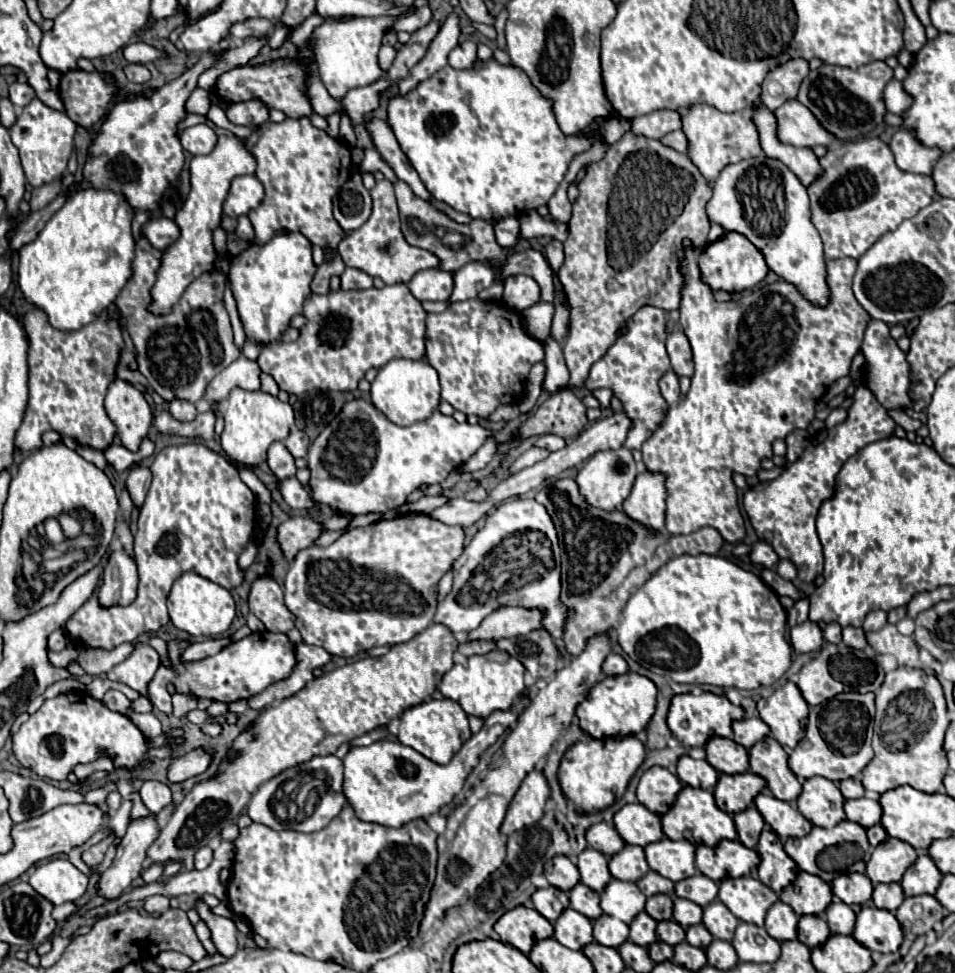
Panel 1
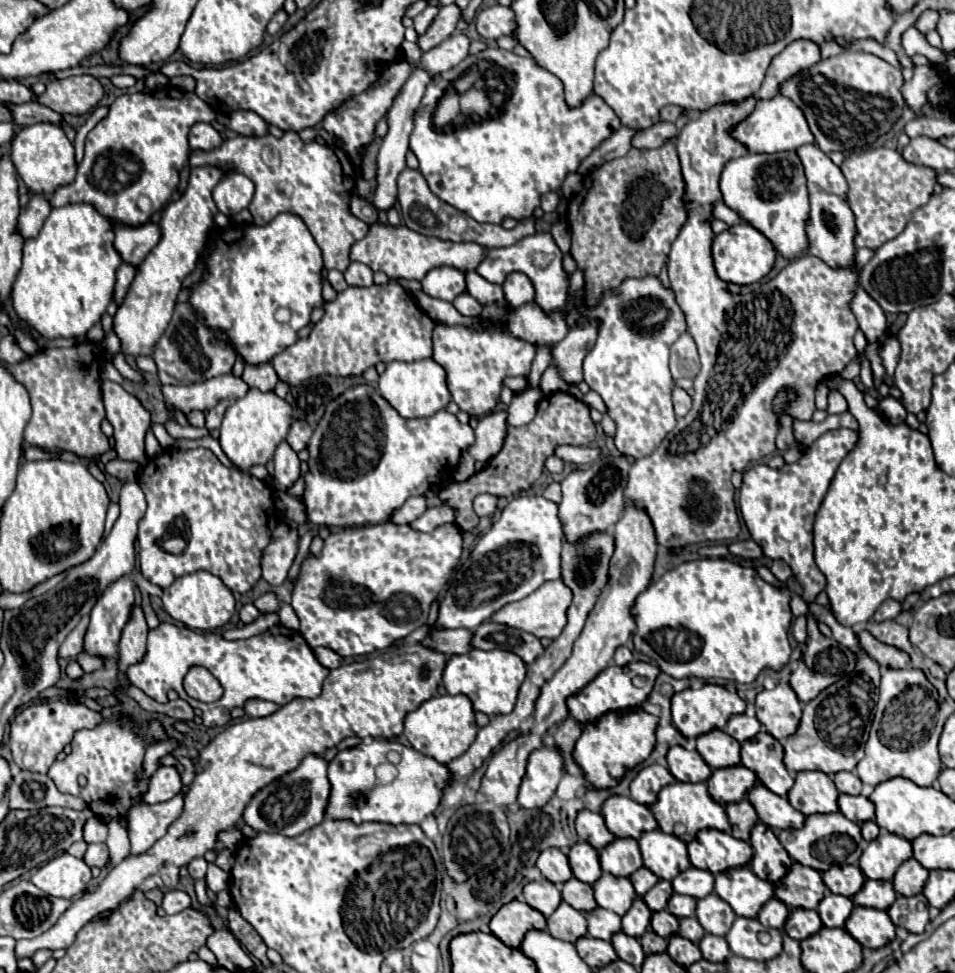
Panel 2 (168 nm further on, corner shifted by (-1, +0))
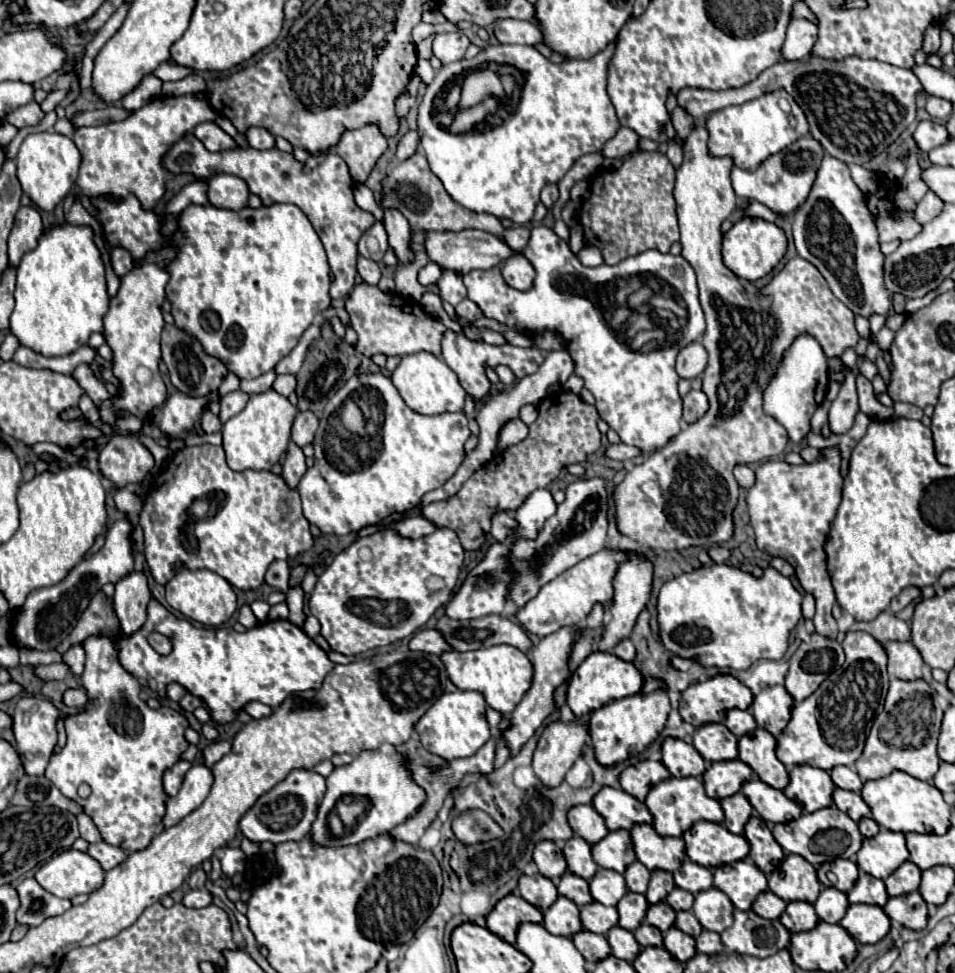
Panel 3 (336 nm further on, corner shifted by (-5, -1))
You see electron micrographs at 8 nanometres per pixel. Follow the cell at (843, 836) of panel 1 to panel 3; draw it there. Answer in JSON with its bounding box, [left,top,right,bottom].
[772,806,862,866]

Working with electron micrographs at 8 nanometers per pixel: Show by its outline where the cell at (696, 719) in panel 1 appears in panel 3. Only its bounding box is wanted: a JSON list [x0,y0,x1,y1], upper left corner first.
[680,674,752,728]

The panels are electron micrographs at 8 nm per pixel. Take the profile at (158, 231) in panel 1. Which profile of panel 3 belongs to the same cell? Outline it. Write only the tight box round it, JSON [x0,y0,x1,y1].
[110,248,134,278]

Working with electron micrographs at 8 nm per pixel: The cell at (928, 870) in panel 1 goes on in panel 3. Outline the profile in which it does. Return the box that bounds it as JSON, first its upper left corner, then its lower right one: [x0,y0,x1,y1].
[886,860,920,896]

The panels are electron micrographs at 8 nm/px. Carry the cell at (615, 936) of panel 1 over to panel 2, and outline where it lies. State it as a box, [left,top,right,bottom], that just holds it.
[586,907,622,941]

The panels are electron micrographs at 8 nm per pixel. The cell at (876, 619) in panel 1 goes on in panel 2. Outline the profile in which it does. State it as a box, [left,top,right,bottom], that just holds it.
[874,601,902,621]

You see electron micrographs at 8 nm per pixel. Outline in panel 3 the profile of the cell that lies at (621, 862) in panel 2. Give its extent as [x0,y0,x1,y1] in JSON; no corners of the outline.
[592,830,636,872]

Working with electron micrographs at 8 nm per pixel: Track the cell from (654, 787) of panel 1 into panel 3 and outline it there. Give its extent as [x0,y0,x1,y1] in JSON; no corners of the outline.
[618,760,670,802]

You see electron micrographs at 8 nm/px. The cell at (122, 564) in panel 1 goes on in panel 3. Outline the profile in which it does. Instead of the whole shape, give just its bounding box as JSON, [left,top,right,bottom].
[46,636,188,852]

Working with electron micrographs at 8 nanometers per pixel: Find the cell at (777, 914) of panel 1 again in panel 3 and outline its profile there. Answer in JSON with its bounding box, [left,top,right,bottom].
[752,890,786,920]

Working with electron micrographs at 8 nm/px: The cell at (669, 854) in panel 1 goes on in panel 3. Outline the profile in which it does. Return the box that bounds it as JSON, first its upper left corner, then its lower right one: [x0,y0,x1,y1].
[630,824,686,872]

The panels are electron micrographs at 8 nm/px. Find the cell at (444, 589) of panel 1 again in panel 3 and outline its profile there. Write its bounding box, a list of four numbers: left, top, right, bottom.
[410,628,452,654]

